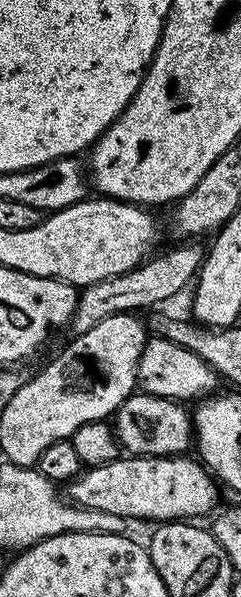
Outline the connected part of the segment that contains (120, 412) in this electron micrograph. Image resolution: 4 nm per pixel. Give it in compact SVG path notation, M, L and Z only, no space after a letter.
M135 393L119 405L112 416L114 436L123 452L134 457L181 455L192 447L192 415L181 402Z

